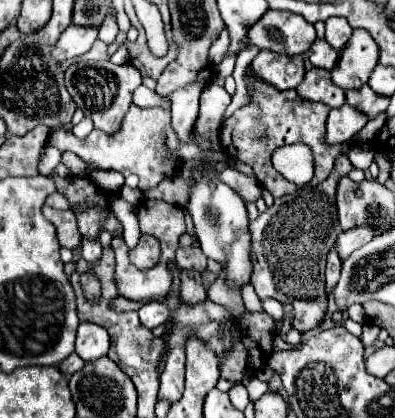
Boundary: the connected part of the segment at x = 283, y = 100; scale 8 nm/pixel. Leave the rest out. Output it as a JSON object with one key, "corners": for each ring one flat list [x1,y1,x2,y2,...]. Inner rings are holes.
{"corners":[[244,76,244,78,246,78,248,94,250,94,250,104,238,108,230,118,226,118,222,122,220,144,222,144,224,154,232,160,240,160,240,162,248,164,254,170,260,184,274,198,278,198,278,196,300,190,300,186,288,182,282,174,278,174,270,162,270,156,278,146,304,142,310,146,310,150,314,154,314,178,312,178,310,186,316,186,322,180,326,180,336,156,340,154,340,146,324,148,324,124,326,124,330,108,326,104,318,104,318,102,300,98,296,90,276,90,270,84,264,84,264,80,260,80,256,76],[260,134,268,134,268,142,258,142,256,138]]}

